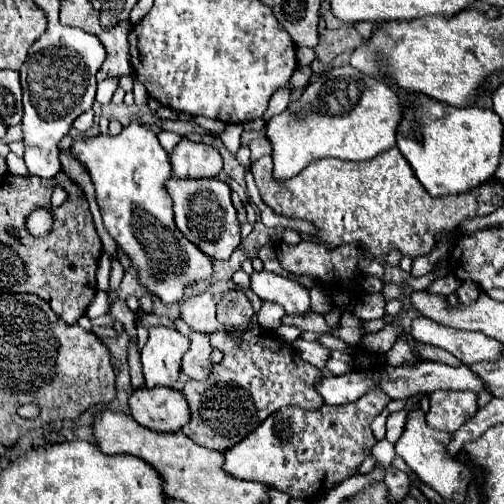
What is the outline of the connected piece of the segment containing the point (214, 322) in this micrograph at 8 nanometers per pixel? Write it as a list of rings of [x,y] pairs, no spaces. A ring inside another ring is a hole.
[[[218,281],[212,283],[204,293],[186,297],[180,303],[180,319],[186,321],[186,325],[198,333],[214,333],[224,331],[225,326],[216,319],[216,305],[222,299],[222,295],[230,289],[240,289],[232,281]]]

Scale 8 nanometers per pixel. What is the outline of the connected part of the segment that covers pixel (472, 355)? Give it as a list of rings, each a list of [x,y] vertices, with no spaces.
[[[418,317],[412,321],[410,335],[418,343],[428,343],[452,353],[466,365],[478,361],[496,361],[502,357],[502,345],[492,341],[490,337],[484,337],[484,333],[464,333],[458,329],[448,329],[444,325],[428,321],[426,317]]]

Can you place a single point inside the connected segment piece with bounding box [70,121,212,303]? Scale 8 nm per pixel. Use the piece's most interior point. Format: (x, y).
(128, 171)

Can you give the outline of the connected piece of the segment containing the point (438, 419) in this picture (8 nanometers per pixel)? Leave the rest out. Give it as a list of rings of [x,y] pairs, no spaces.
[[[436,391],[430,395],[426,421],[448,433],[454,433],[476,413],[476,393],[472,391]]]

